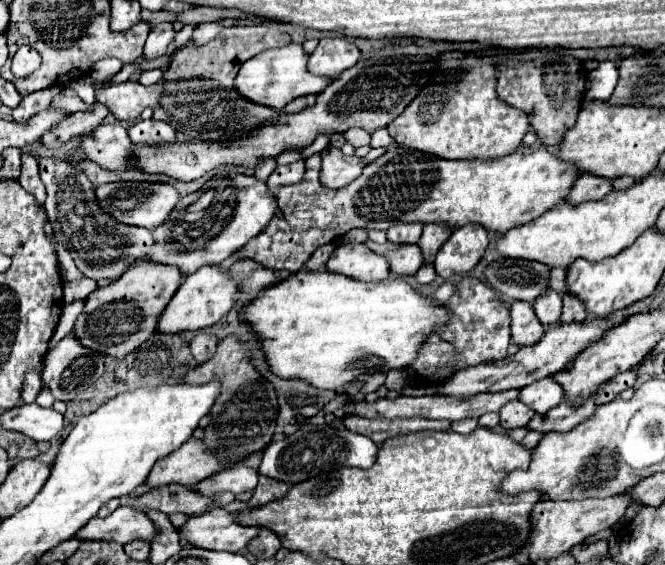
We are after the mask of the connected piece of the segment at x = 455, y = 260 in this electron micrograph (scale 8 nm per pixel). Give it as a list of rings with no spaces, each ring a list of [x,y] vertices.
[[[466,224],[456,228],[434,260],[436,274],[448,280],[452,276],[470,272],[482,258],[488,242],[490,240],[484,226]]]

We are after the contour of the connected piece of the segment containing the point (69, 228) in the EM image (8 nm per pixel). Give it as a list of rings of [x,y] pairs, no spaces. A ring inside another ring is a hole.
[[[58,156],[40,158],[40,178],[48,192],[44,208],[48,220],[52,222],[54,236],[58,244],[70,252],[86,278],[118,280],[134,262],[150,252],[154,244],[152,232],[138,226],[124,226],[118,220],[112,220],[112,216],[100,208],[92,182],[74,162]]]

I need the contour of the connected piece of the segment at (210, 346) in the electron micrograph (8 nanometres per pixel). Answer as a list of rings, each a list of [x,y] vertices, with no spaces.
[[[198,334],[198,336],[190,342],[192,356],[196,358],[198,364],[206,362],[206,360],[216,352],[216,342],[218,342],[218,338],[216,338],[214,334]]]

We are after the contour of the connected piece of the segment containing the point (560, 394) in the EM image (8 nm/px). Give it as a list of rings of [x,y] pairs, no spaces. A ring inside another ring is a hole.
[[[550,376],[550,378],[536,380],[534,384],[520,388],[520,400],[528,404],[532,410],[544,414],[556,404],[564,402],[566,396],[564,396],[564,388]]]

